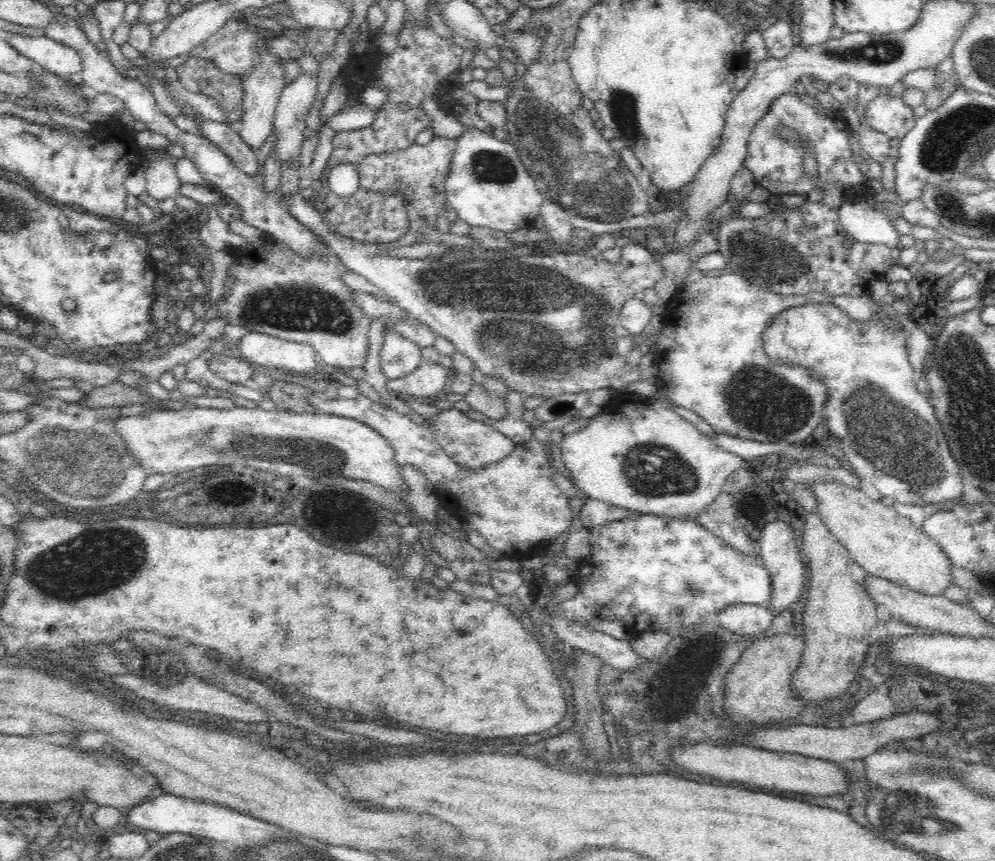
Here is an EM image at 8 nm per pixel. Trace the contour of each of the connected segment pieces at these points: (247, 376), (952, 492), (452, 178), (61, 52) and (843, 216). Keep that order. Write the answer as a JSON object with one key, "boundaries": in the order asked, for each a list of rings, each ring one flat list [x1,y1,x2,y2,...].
{"boundaries":[[[216,354,207,361,210,370,221,379,234,385,252,385,252,376,256,374,245,360]],[[803,304,799,307,782,311,780,315,772,319,770,325,766,327,763,332,764,338,764,352,766,356,770,358,774,364,796,364,796,366,812,366,812,377,818,381,822,381,826,386,828,395,828,404,826,404,823,416,824,422,829,426,829,430,832,436,842,441,842,448,844,448,844,454,846,454,846,460,852,464,848,464,847,467,859,478,859,480,867,480,872,482,872,486,878,490,878,494,888,502,900,502,900,504,918,504,918,506,924,506,925,504,937,504,945,502,946,500,958,501,962,492,967,488,963,482,963,478,959,473,959,466,956,464,954,457,951,455,951,450,947,444,946,438,944,438,944,432,940,428,941,424,936,419,934,414,934,407,932,407,929,396,924,394,918,394,916,390,917,380,912,380,915,377,913,367,909,364,908,353,906,350,906,331,894,330,894,326,884,325,880,321,870,321,869,323,856,323,852,321,852,318,848,314,844,313,842,309,836,305,826,304]],[[466,127,457,138,448,169,444,182,446,200,466,224,507,233,532,225,538,216,544,202,543,195,508,140,501,141,485,131]],[[15,33,10,45,22,56,34,61,46,71,61,77,77,75,81,70,81,58,76,50,46,36,25,36]],[[845,201,837,212,844,230,864,244,885,244,890,248,900,248,901,235,894,229,894,215,874,209,868,203]]]}

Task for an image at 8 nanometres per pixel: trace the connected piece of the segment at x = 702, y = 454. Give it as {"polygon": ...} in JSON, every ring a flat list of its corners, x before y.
{"polygon":[[615,393,618,404,588,419,584,429,564,436,559,446,564,466,568,468,574,488,579,495,602,500,624,510,667,517,674,520,694,520,714,499,726,489,726,482,734,472,746,467,743,458,718,448,709,436,680,417,670,407,654,397]]}

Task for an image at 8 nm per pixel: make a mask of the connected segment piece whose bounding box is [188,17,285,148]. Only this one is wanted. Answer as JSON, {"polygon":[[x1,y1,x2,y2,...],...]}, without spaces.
{"polygon":[[244,17,227,21,220,28,220,32,216,32,208,37,206,42,194,47,188,55,203,58,222,72,239,76,243,80,244,98,241,104,243,113,239,135,248,146,260,148,270,136,275,119,275,108,285,87,282,63,264,45,272,40,272,34,270,37,260,34,261,30,245,22]]}

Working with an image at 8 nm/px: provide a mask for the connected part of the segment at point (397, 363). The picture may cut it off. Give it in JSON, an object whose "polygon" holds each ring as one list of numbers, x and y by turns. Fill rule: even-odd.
{"polygon":[[392,327,385,330,381,346,380,367,388,381,400,380,416,371,422,364,421,348,411,340,404,338]]}

